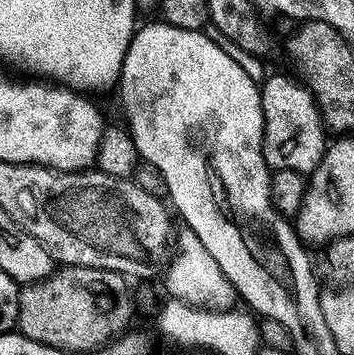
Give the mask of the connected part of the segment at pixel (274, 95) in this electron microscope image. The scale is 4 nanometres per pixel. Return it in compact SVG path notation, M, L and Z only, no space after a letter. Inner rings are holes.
M268 78L260 86L260 107L264 121L264 159L273 171L292 169L296 173L308 176L318 168L324 155L326 127L320 116L320 109L316 106L315 96L308 91L307 86L293 78Z

